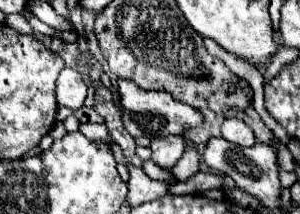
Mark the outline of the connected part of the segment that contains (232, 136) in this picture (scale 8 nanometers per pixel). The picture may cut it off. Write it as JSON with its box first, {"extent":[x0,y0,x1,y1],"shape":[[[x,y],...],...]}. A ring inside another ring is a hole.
{"extent":[222,118,256,146],"shape":[[[226,118],[222,124],[222,138],[238,144],[238,146],[254,146],[256,138],[250,126],[246,126],[242,120],[238,118]]]}

